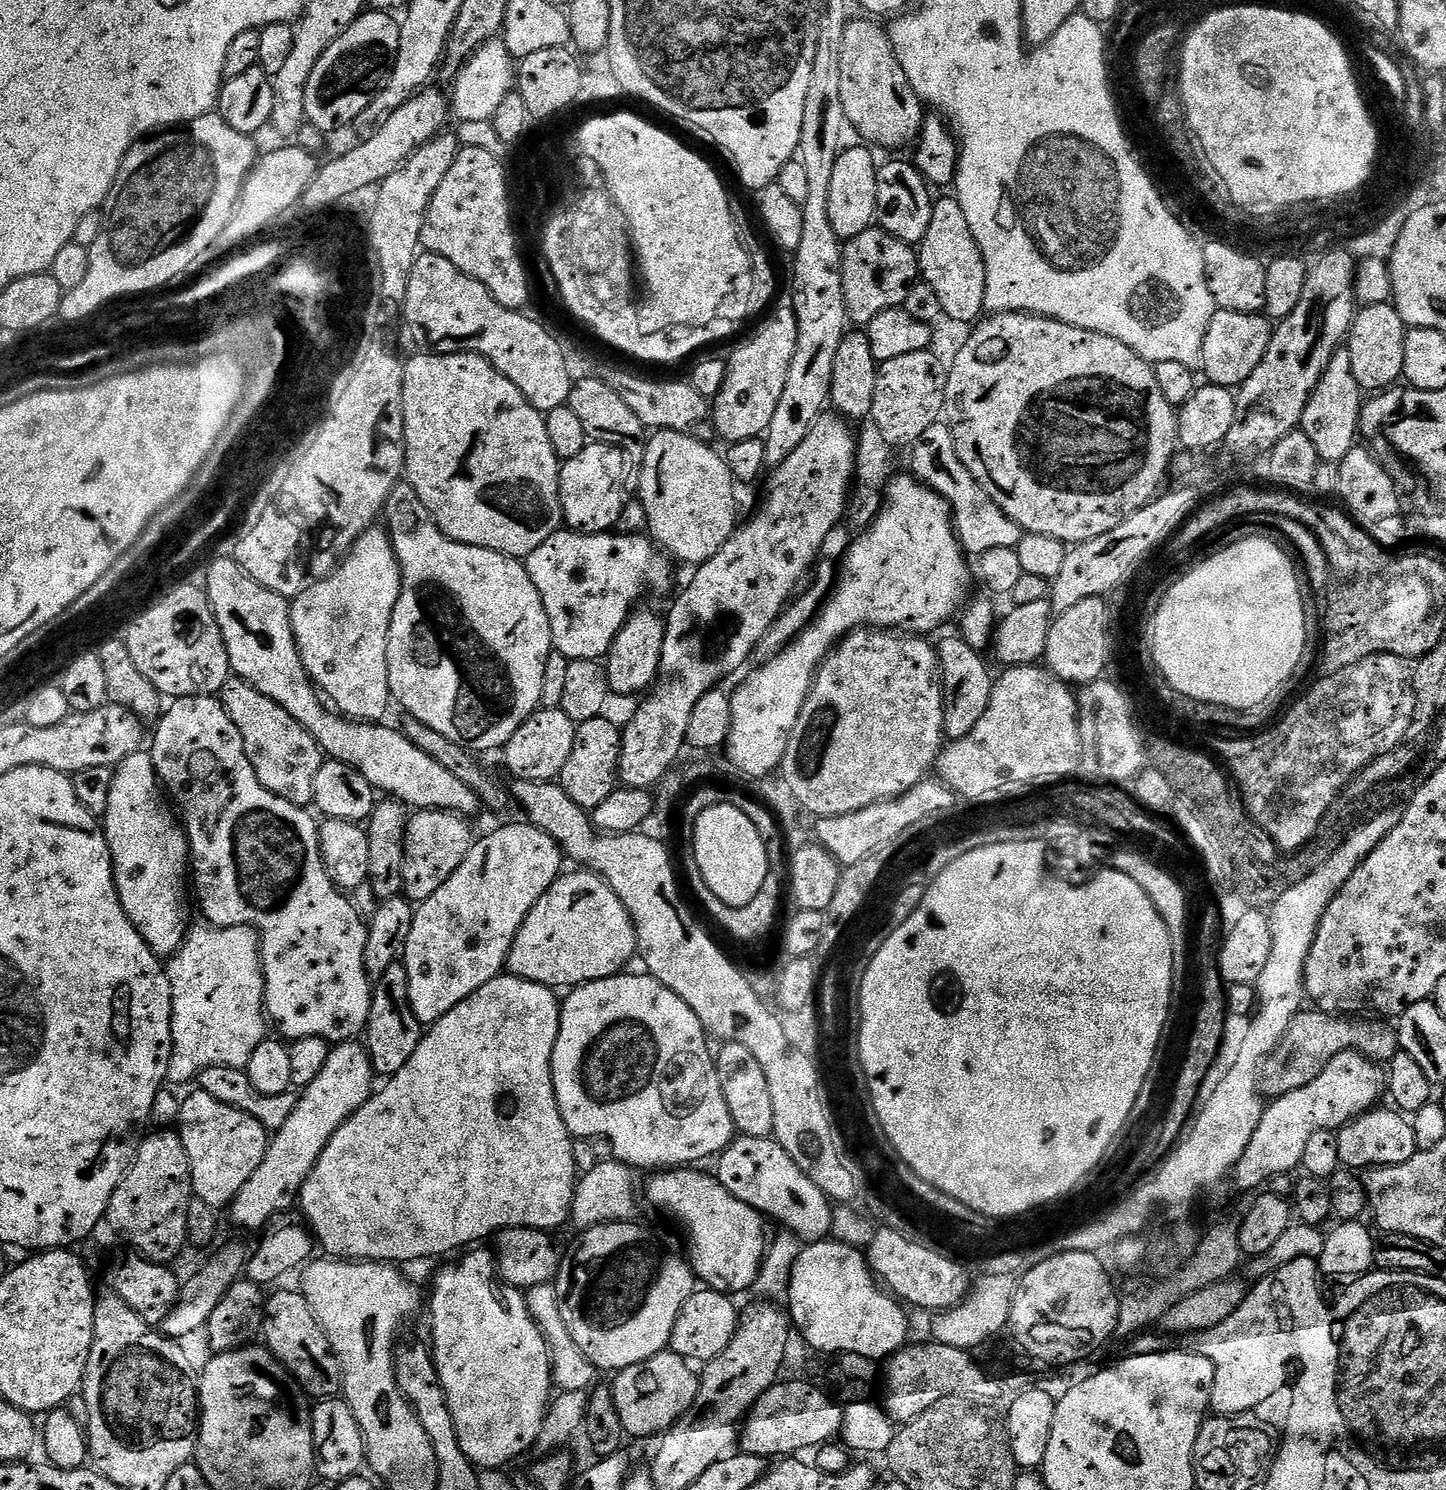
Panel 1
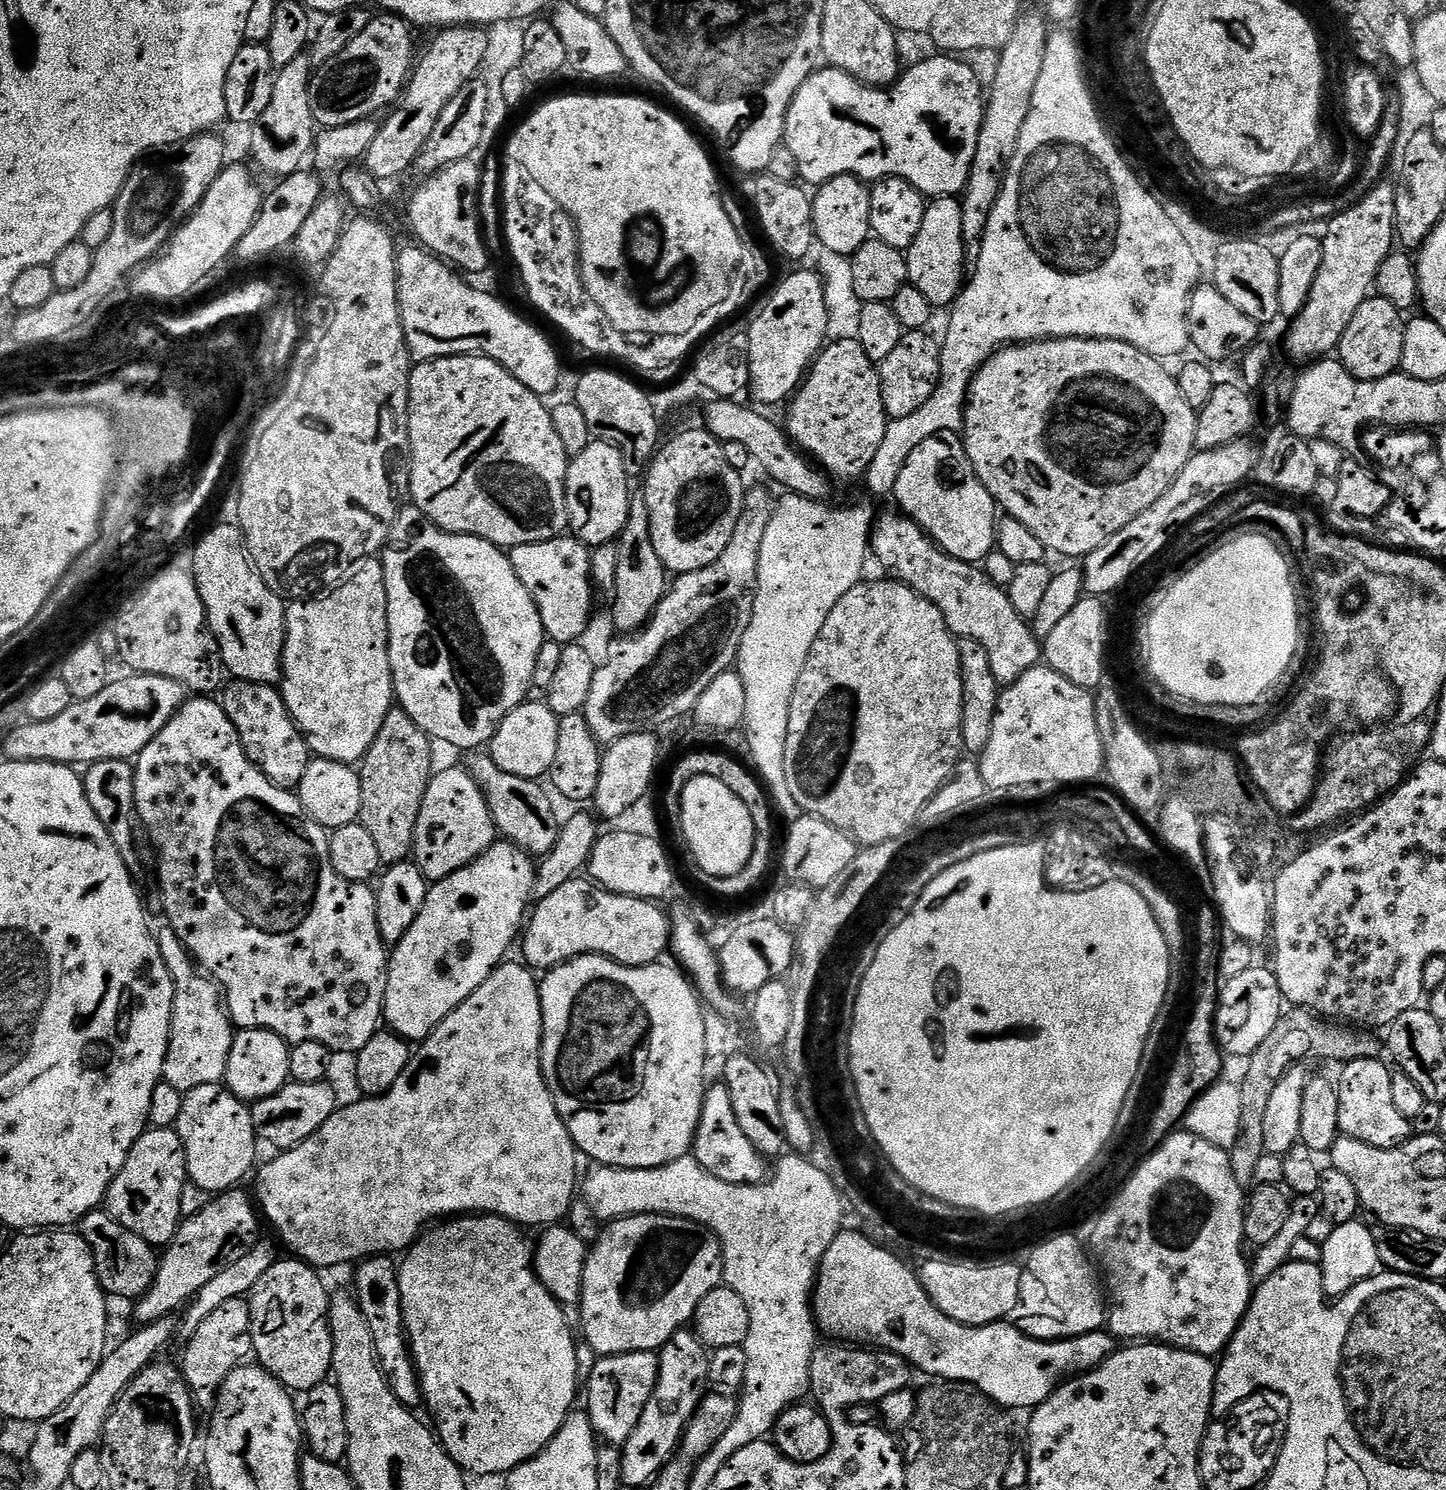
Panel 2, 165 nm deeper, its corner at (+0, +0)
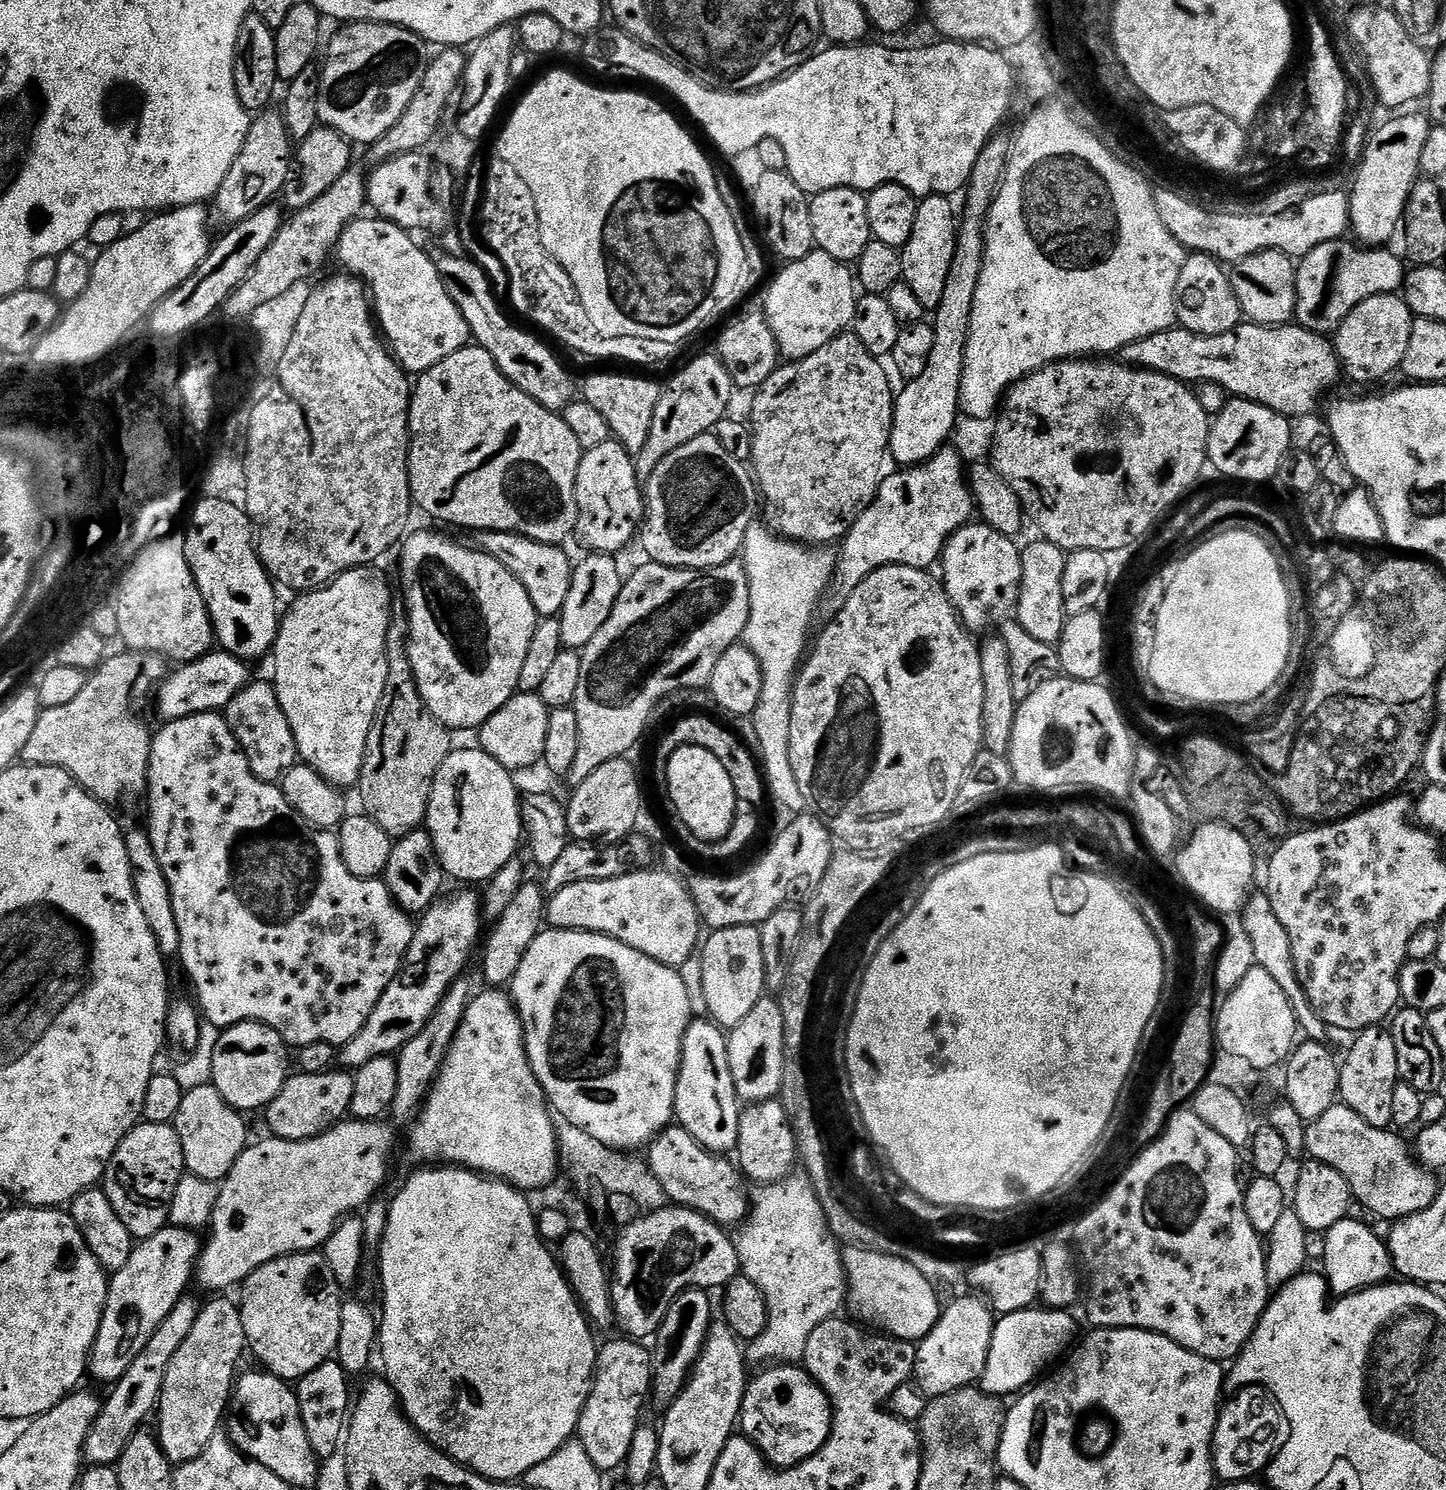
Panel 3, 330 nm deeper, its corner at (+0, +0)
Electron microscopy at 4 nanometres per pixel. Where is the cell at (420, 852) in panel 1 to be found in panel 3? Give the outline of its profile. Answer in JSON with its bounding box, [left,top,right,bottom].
[426,746,524,885]

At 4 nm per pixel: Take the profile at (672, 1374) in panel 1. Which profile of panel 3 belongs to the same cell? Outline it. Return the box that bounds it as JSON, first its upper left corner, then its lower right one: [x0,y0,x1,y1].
[578,1338,652,1474]

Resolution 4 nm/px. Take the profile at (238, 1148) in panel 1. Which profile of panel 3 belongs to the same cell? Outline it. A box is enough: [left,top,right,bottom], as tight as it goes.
[174,1083,250,1181]

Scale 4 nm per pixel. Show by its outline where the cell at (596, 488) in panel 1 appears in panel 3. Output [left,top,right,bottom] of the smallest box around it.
[576,438,644,554]

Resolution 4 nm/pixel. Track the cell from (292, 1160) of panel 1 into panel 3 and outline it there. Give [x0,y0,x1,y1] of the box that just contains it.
[88,1226,201,1386]

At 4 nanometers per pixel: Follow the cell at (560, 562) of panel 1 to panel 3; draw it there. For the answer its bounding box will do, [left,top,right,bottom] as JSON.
[470,532,574,618]

